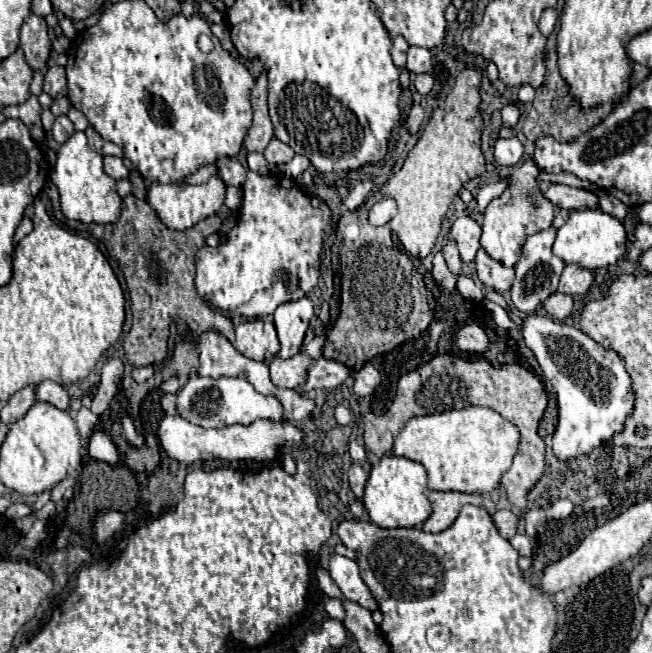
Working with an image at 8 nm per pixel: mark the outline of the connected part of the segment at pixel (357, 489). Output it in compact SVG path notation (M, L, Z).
M354 462L354 464L348 468L348 482L350 482L350 488L352 488L352 492L354 492L356 498L362 498L366 480L368 480L366 470L364 470L358 462Z

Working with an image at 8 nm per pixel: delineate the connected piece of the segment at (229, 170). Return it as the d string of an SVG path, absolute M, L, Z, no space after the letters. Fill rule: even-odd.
M220 158L216 160L216 168L218 168L218 176L232 186L242 186L246 180L246 170L244 166L236 160L236 158Z

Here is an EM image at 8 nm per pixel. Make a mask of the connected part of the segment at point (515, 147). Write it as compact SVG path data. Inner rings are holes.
M516 136L510 140L498 138L498 142L494 144L494 158L500 166L514 166L524 158L524 146Z

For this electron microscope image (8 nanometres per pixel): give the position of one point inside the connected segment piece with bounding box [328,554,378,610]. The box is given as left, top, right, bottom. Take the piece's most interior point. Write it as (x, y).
(344, 572)

